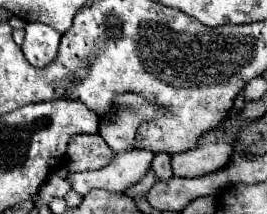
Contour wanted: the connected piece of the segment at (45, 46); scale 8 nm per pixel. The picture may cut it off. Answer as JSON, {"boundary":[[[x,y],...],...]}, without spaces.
{"boundary":[[[27,23],[27,35],[24,37],[21,49],[23,54],[33,67],[45,67],[49,65],[59,51],[61,33],[57,33],[53,27],[45,23]]]}

